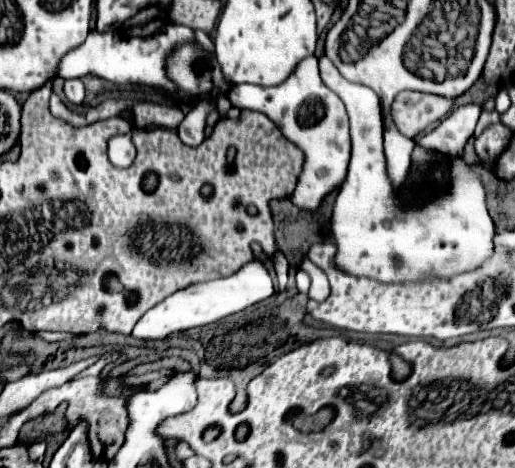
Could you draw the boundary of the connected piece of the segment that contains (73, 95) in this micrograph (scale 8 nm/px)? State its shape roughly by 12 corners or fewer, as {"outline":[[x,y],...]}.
{"outline":[[81,79],[65,81],[65,97],[83,101],[85,87]]}

